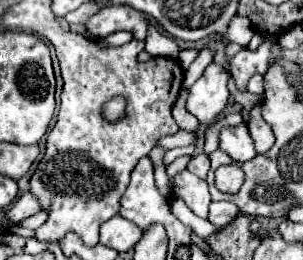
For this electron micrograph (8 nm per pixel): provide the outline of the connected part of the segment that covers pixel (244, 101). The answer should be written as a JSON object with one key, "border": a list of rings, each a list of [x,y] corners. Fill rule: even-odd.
{"border":[[[233,77],[229,79],[229,91],[231,91],[231,97],[241,105],[243,122],[248,125],[250,120],[250,111],[253,107],[257,107],[259,103],[263,103],[263,95],[253,95],[253,93],[249,93],[249,91],[239,93],[239,91],[235,89],[235,81],[233,81]]]}

